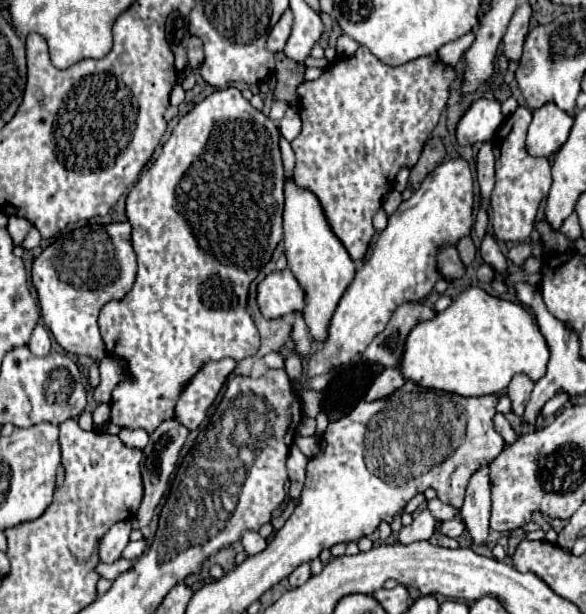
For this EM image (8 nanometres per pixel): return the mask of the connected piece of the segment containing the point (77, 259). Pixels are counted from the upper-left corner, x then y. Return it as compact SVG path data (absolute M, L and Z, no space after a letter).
M84 225L56 237L32 265L32 281L38 291L46 327L66 353L88 355L96 361L106 357L106 345L98 329L100 309L128 295L136 281L136 253L132 247L132 225Z

